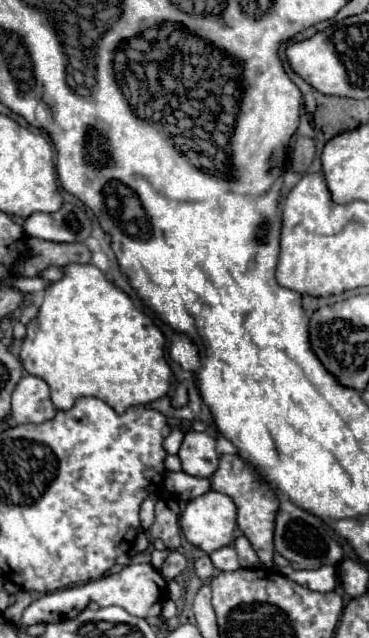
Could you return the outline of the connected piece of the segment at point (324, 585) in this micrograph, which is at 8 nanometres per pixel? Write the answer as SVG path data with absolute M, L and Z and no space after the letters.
M276 567L282 575L288 579L312 589L312 591L334 591L336 587L336 569L334 567L320 567L314 571L302 571L302 569L292 569L288 567Z

